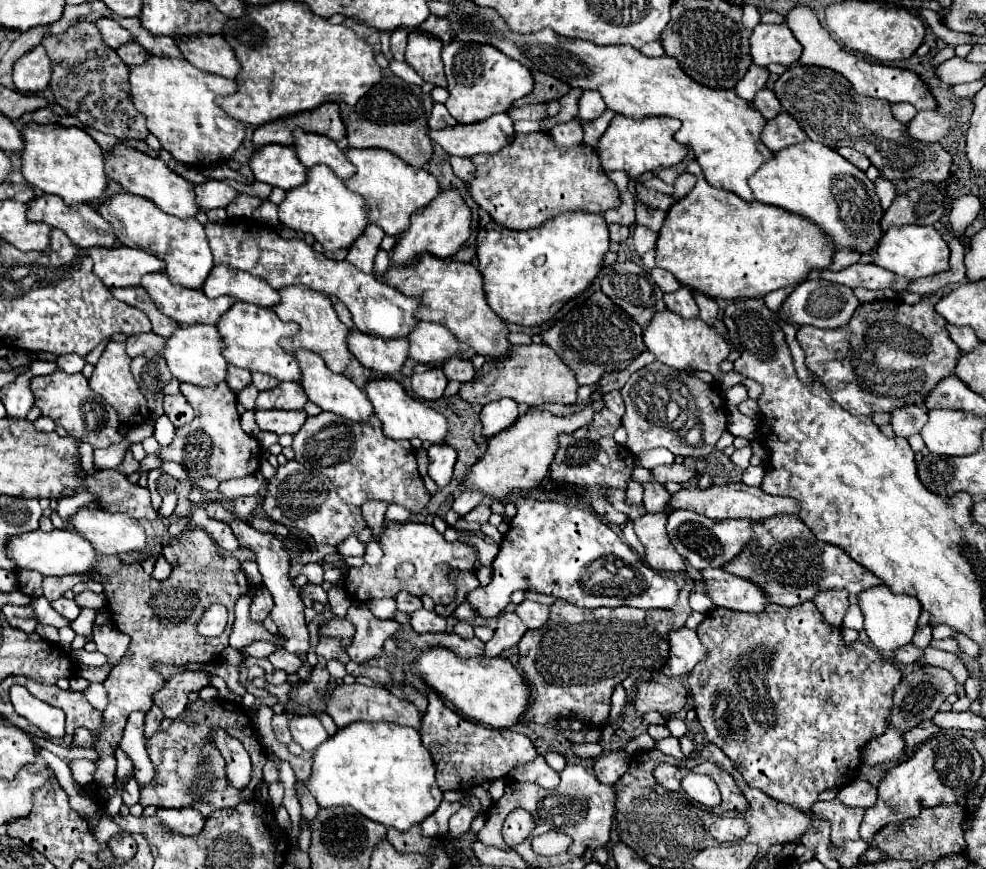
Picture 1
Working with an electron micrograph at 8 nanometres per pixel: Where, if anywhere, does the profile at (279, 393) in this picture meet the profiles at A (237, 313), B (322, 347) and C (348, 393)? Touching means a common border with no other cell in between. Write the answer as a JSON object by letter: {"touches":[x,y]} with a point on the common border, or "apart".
{"A":{"touches":[290,381]},"B":"apart","C":{"touches":[304,391]}}

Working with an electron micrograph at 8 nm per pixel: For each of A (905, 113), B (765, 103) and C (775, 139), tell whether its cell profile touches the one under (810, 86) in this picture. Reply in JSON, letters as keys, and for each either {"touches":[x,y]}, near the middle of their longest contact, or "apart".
{"A":{"touches":[896,118]},"B":{"touches":[778,99]},"C":{"touches":[797,121]}}

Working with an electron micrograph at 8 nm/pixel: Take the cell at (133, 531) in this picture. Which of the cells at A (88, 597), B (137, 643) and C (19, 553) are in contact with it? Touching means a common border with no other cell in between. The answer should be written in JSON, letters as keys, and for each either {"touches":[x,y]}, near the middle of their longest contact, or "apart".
{"A":"apart","B":{"touches":[110,555]},"C":{"touches":[88,540]}}

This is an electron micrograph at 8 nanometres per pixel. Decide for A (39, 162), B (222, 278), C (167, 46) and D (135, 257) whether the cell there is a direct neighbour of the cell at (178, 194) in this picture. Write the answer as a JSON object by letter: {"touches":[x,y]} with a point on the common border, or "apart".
{"A":{"touches":[105,167]},"B":"apart","C":"apart","D":"apart"}

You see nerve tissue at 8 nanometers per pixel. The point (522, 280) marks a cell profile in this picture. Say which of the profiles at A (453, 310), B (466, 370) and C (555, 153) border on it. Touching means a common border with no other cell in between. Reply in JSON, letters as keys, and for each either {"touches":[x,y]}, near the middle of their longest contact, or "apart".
{"A":{"touches":[486,295]},"B":"apart","C":{"touches":[546,222]}}

